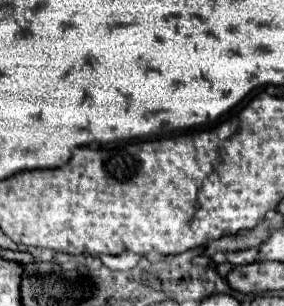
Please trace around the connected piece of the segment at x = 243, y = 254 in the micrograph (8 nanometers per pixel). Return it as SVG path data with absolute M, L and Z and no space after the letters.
M248 248L248 250L238 250L238 252L230 252L228 254L228 262L230 264L252 264L258 258L258 248Z

